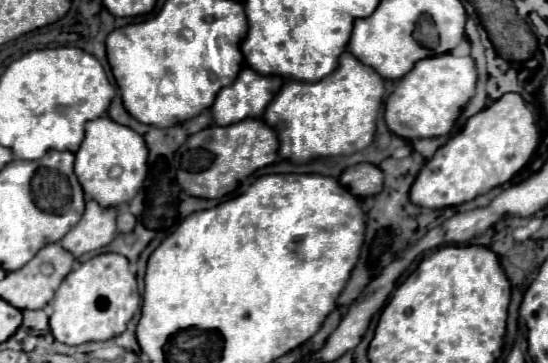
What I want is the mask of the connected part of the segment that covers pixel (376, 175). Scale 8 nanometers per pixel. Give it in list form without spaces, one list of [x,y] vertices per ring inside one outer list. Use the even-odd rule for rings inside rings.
[[[357,164],[357,166],[347,168],[341,174],[339,182],[353,196],[365,198],[383,190],[383,172],[375,164]]]

